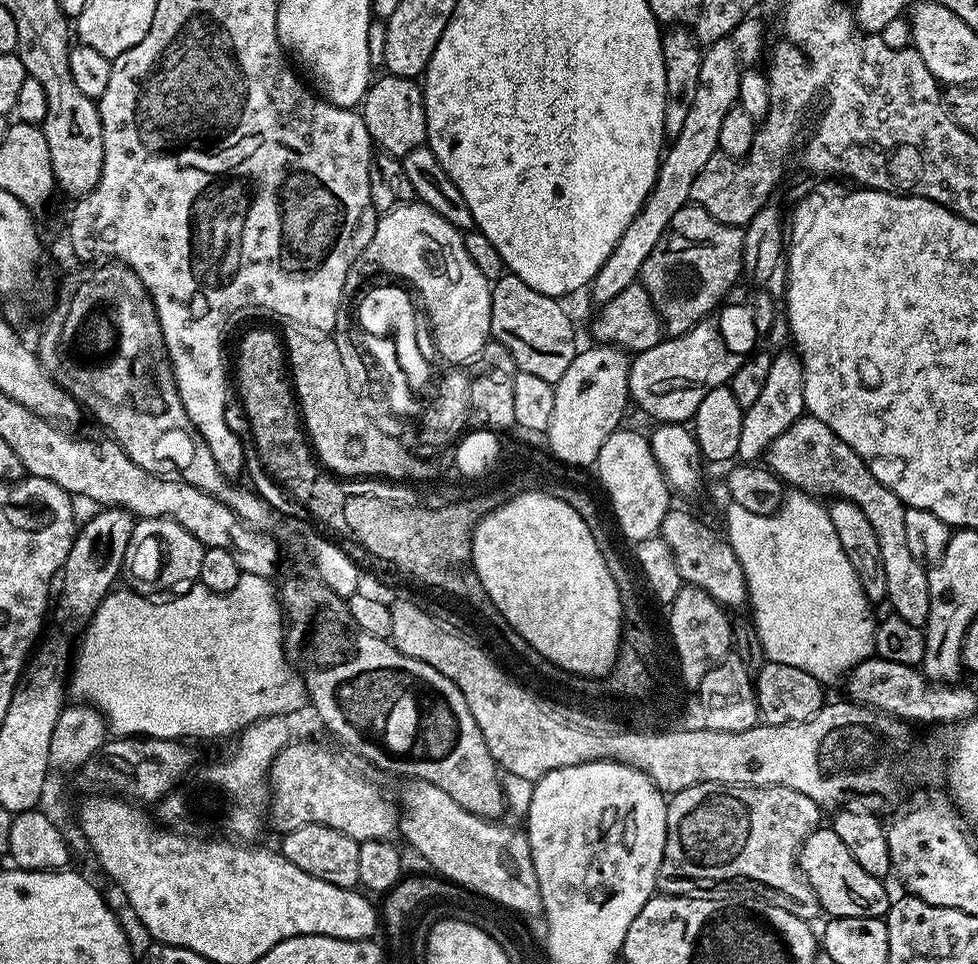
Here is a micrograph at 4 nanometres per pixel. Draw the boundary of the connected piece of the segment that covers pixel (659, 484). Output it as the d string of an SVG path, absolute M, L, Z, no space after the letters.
M628 426L617 428L598 454L594 471L600 475L600 484L612 503L612 512L616 515L616 524L629 542L645 540L659 533L662 518L666 518L668 509L673 507L673 489L669 488L664 471L652 453L652 441L640 432L631 432Z

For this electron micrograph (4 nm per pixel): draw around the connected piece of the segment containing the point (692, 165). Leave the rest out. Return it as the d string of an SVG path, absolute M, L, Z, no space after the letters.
M745 18L724 39L715 40L703 49L702 71L698 74L698 91L694 93L694 102L690 102L690 114L686 117L680 133L667 145L660 161L660 168L656 171L656 181L650 194L645 198L644 205L640 207L638 214L630 222L630 226L626 226L610 258L606 258L606 262L592 280L590 293L592 292L597 305L610 302L614 294L622 294L626 286L637 283L642 270L642 262L646 262L650 250L658 246L674 214L678 214L678 210L682 210L691 201L694 178L720 147L718 130L722 130L722 118L726 118L726 114L740 99L740 73L742 71L740 60L756 62L760 51L762 51L761 56L765 51L764 28L758 21L752 19Z

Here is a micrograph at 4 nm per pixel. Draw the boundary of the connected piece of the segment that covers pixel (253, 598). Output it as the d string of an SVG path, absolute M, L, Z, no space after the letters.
M249 572L243 573L241 575L238 586L234 586L234 590L230 590L228 594L218 594L217 592L211 592L205 588L199 586L192 586L188 592L177 595L174 600L168 600L165 604L151 604L148 600L143 600L136 592L119 592L119 590L113 590L109 592L107 598L98 606L94 615L92 615L91 620L87 621L86 627L88 628L84 632L84 641L78 644L78 651L74 656L74 667L70 672L70 692L72 692L77 701L87 702L93 705L99 710L101 714L104 715L104 719L108 722L108 727L113 733L117 732L117 737L120 738L151 738L153 740L180 740L181 738L188 738L184 736L201 736L204 740L212 740L215 736L228 736L231 737L233 734L239 733L241 730L249 728L254 722L259 720L265 720L271 716L279 716L281 718L287 717L289 714L287 712L296 712L300 707L305 707L306 704L306 693L304 691L304 681L299 675L294 671L291 664L288 663L288 657L284 654L284 630L286 627L286 617L282 611L282 605L278 599L277 593L274 588L271 588L269 581L262 576L255 576Z

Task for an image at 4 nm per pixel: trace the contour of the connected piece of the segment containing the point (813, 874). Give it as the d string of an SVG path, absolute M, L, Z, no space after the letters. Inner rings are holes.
M821 826L806 838L800 847L800 869L808 884L818 894L821 909L829 917L835 918L870 918L887 917L890 907L890 895L884 889L885 881L874 874L866 874L858 862L854 862L854 854L842 846L842 838L832 832L831 827Z

